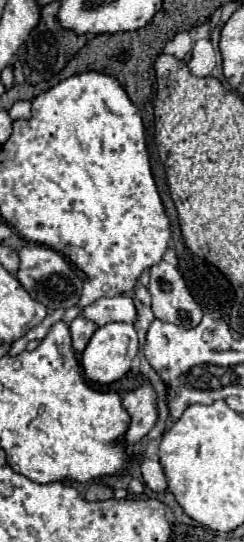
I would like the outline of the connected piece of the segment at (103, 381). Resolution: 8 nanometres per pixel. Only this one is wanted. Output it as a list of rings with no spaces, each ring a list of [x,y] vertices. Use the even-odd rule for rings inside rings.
[[[106,323],[104,327],[98,327],[92,335],[92,339],[88,341],[86,349],[82,351],[82,369],[84,375],[100,385],[108,385],[114,383],[118,379],[122,379],[128,371],[130,371],[130,363],[138,353],[138,335],[132,323]]]

